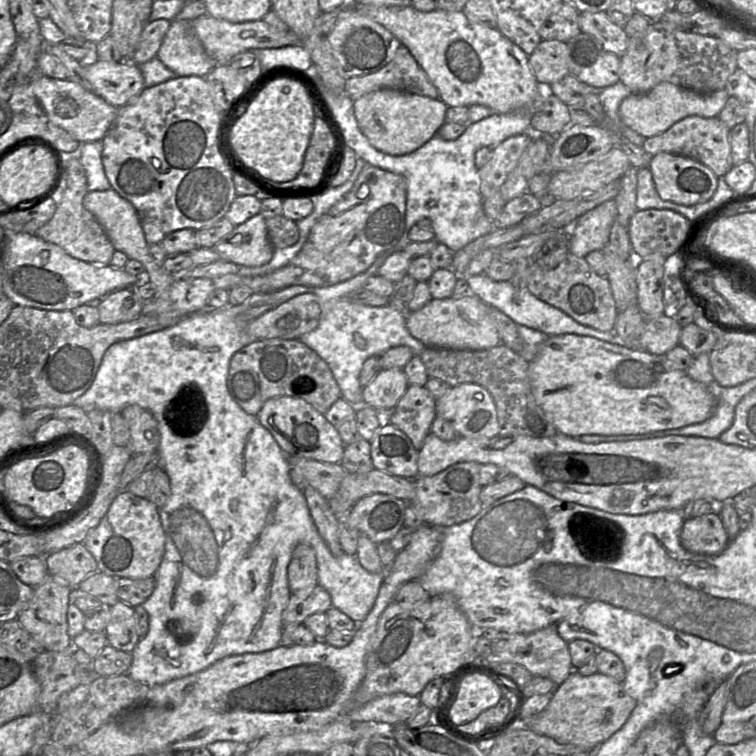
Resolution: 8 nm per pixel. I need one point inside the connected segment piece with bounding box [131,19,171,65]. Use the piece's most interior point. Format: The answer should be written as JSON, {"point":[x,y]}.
{"point":[153,33]}

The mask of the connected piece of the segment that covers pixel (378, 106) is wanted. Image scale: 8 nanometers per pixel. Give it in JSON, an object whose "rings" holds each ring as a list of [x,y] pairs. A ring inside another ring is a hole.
{"rings":[[[378,89],[353,100],[362,133],[377,150],[389,155],[409,154],[429,141],[446,122],[448,106],[441,99],[393,89]]]}

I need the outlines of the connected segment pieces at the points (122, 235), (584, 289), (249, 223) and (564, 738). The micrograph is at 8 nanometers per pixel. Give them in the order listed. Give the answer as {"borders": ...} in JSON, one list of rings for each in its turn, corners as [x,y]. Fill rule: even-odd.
{"borders":[[[[114,189],[104,191],[88,191],[83,199],[84,207],[91,212],[104,229],[107,237],[117,251],[121,251],[129,259],[141,262],[145,268],[144,280],[151,281],[156,288],[154,297],[158,297],[174,282],[174,276],[166,272],[161,263],[156,262],[149,254],[149,245],[144,236],[139,216],[135,207]]],[[[568,252],[566,258],[554,269],[545,270],[534,263],[531,267],[531,275],[527,281],[527,289],[541,301],[561,310],[581,325],[610,332],[615,326],[618,315],[610,284],[606,277],[597,275],[586,262],[585,258],[577,257]]],[[[260,213],[235,226],[213,248],[220,260],[251,267],[268,263],[274,250],[267,234],[266,218]]],[[[573,669],[565,681],[557,686],[548,706],[531,719],[530,727],[526,728],[561,743],[595,751],[624,725],[635,705],[635,700],[625,692],[622,683],[599,672],[582,676]]]]}

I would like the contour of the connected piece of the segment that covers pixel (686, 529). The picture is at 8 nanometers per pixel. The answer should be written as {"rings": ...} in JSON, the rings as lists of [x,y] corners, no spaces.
{"rings":[[[711,512],[684,520],[680,543],[688,552],[713,556],[723,552],[729,542],[719,514]]]}

